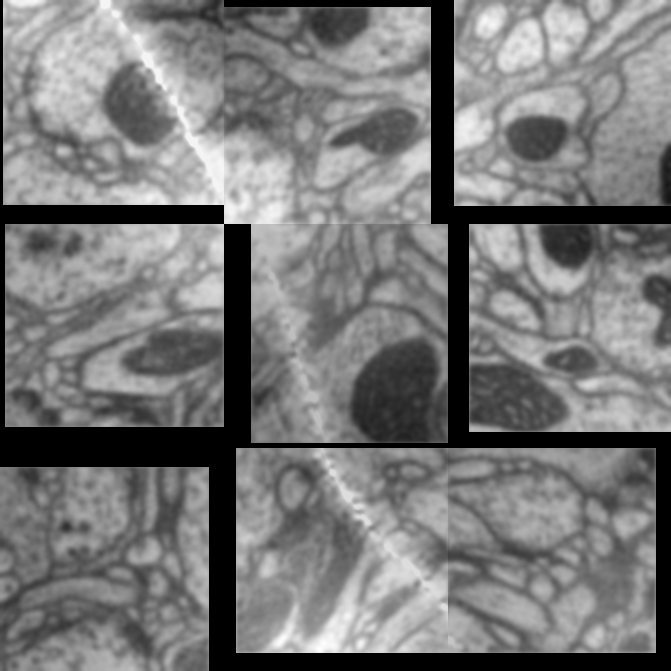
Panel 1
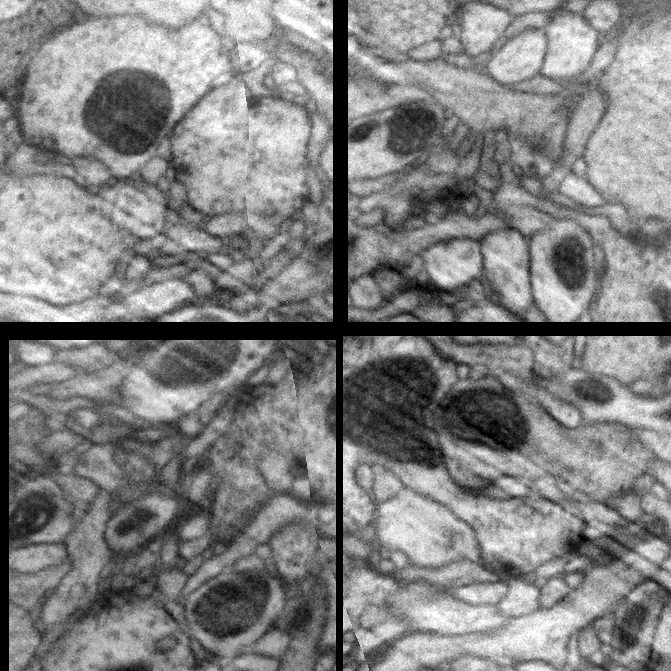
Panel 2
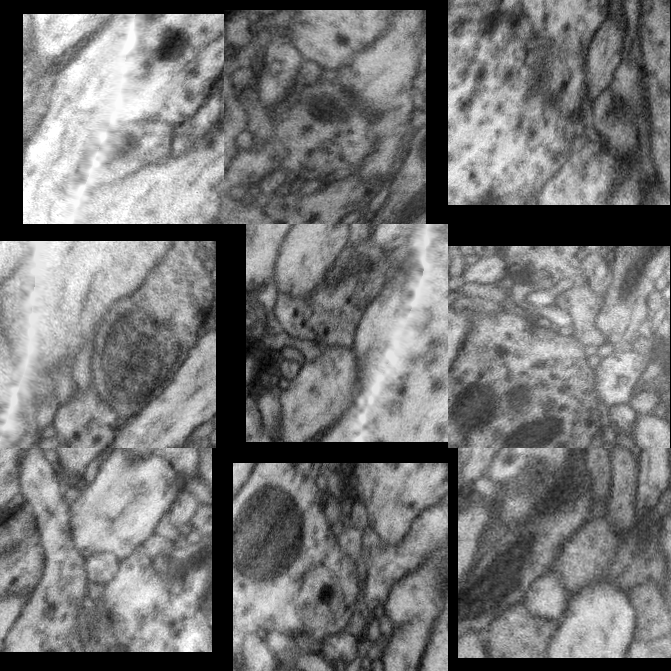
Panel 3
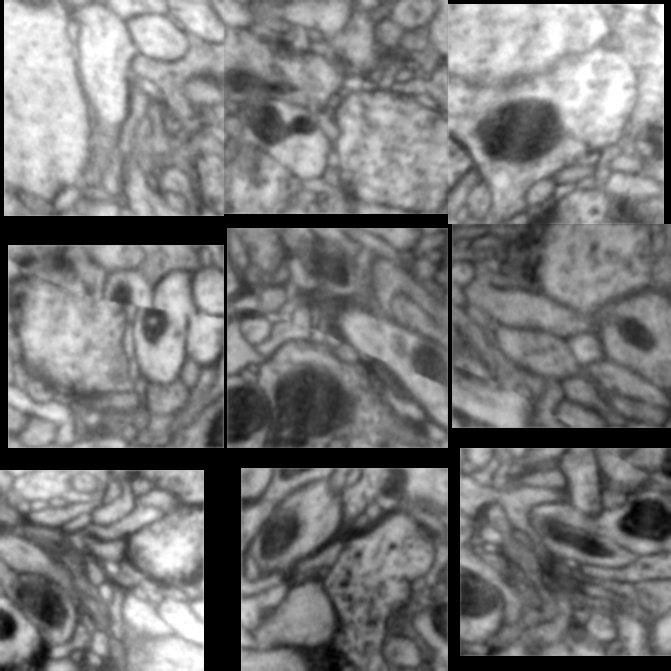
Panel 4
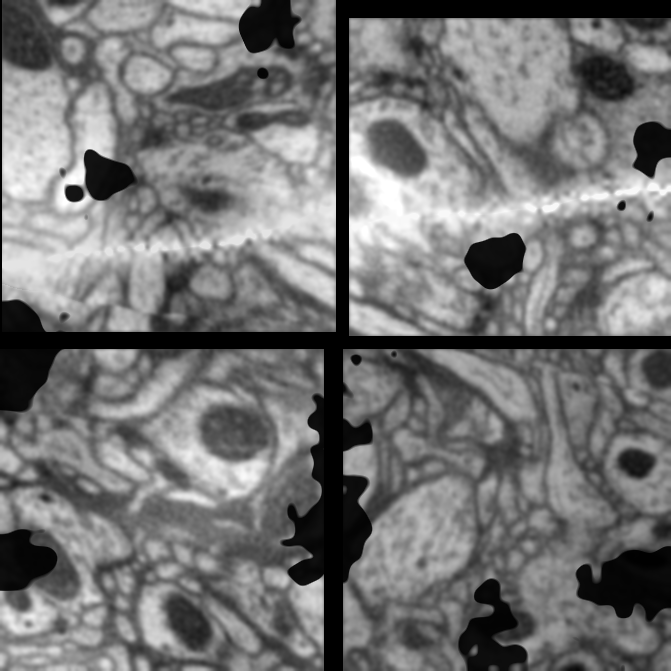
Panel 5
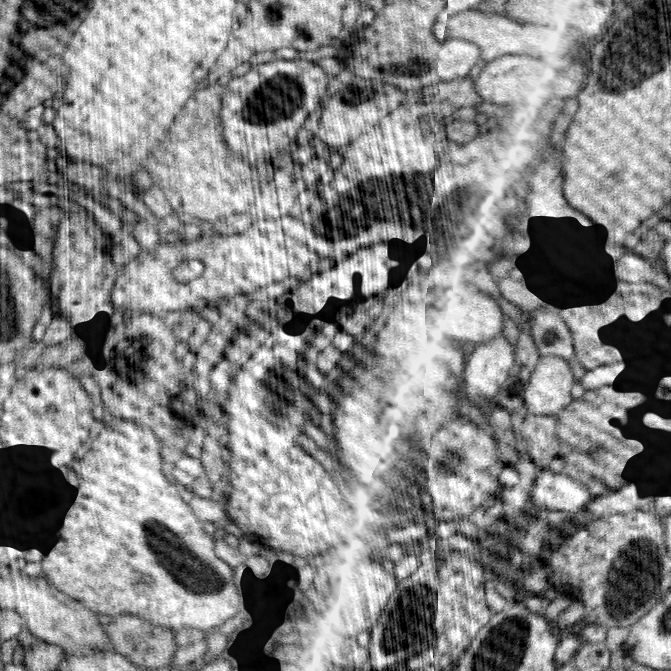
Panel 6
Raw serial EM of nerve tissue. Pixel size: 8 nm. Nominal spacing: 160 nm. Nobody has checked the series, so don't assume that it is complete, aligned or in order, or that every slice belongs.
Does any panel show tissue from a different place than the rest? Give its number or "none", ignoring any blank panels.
3

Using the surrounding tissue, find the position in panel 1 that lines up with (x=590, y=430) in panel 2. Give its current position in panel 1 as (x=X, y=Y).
(x=605, y=405)

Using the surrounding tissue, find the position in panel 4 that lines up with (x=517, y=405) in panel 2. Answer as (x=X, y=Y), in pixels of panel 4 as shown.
(x=204, y=416)

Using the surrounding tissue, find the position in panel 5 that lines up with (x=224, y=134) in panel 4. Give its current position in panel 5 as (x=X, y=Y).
(x=201, y=136)

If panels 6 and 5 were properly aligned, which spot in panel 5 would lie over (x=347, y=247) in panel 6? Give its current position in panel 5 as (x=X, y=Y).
(x=304, y=245)

